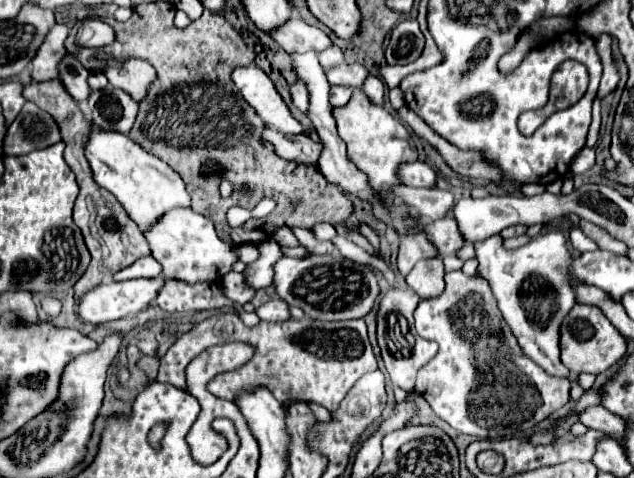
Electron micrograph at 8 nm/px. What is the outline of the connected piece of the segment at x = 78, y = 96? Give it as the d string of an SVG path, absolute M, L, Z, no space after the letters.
M69 53L65 55L63 63L59 65L59 77L63 79L65 89L69 91L69 95L71 95L75 101L79 101L79 103L87 101L87 97L89 97L89 93L91 93L91 87L89 87L89 83L87 83L89 71L87 71L73 55L69 55Z

